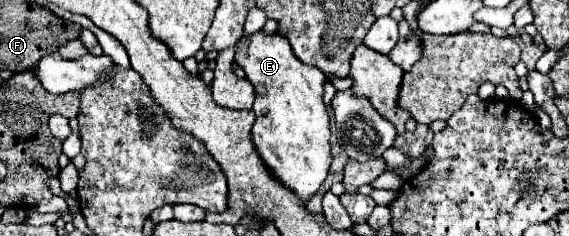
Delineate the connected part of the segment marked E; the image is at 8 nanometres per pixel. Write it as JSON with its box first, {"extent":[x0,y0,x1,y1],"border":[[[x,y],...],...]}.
{"extent":[234,30,332,202],"border":[[[258,30],[250,36],[242,36],[234,48],[236,48],[234,62],[246,72],[246,78],[252,82],[252,86],[256,90],[256,100],[254,100],[254,108],[252,108],[256,114],[256,122],[252,126],[252,136],[254,136],[254,144],[260,152],[260,158],[266,160],[266,166],[278,176],[278,180],[284,182],[284,186],[296,190],[300,200],[306,202],[326,180],[328,170],[330,170],[330,160],[332,160],[330,158],[328,114],[326,114],[324,102],[322,102],[326,76],[316,66],[296,60],[296,54],[292,52],[288,40],[284,40],[284,36],[278,32],[268,34],[264,30]]]}

